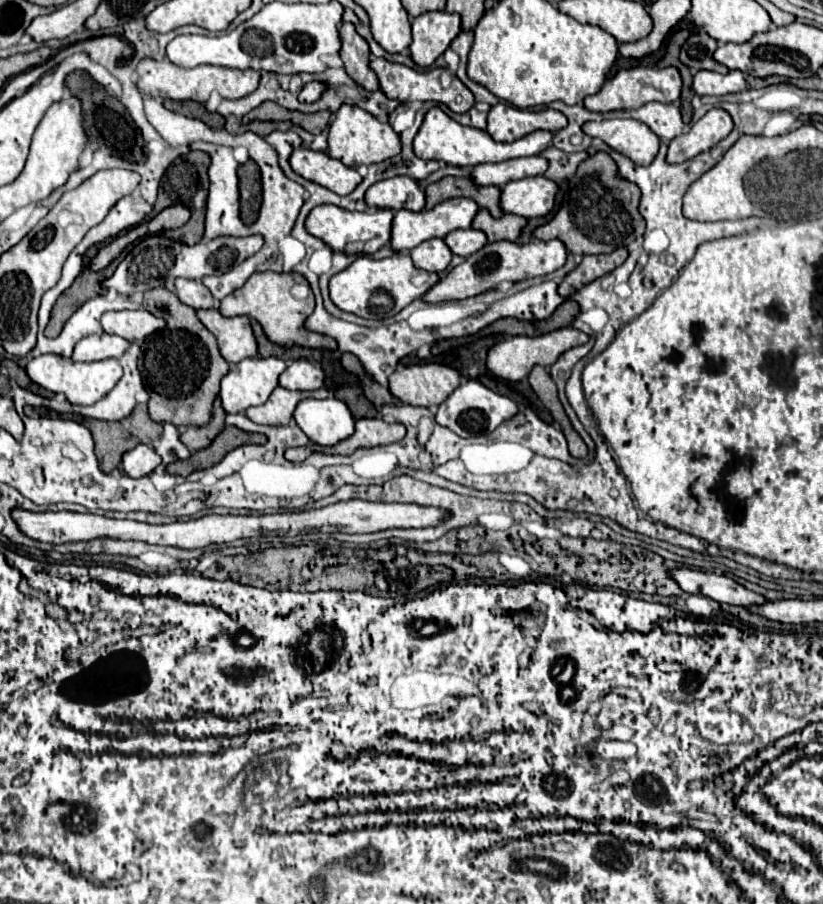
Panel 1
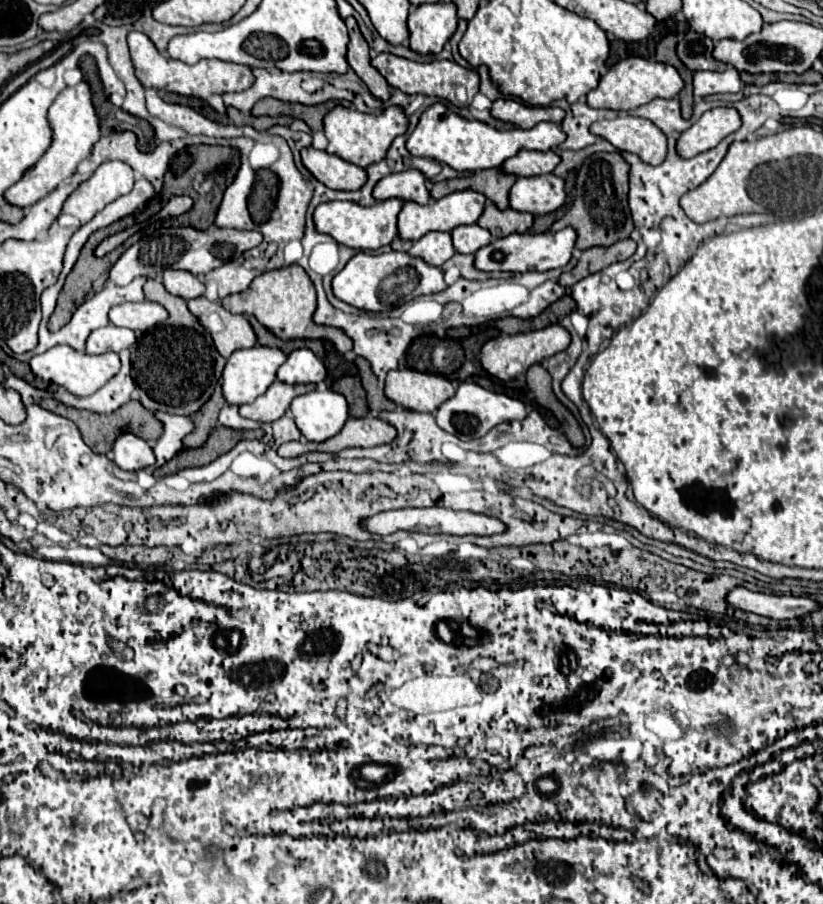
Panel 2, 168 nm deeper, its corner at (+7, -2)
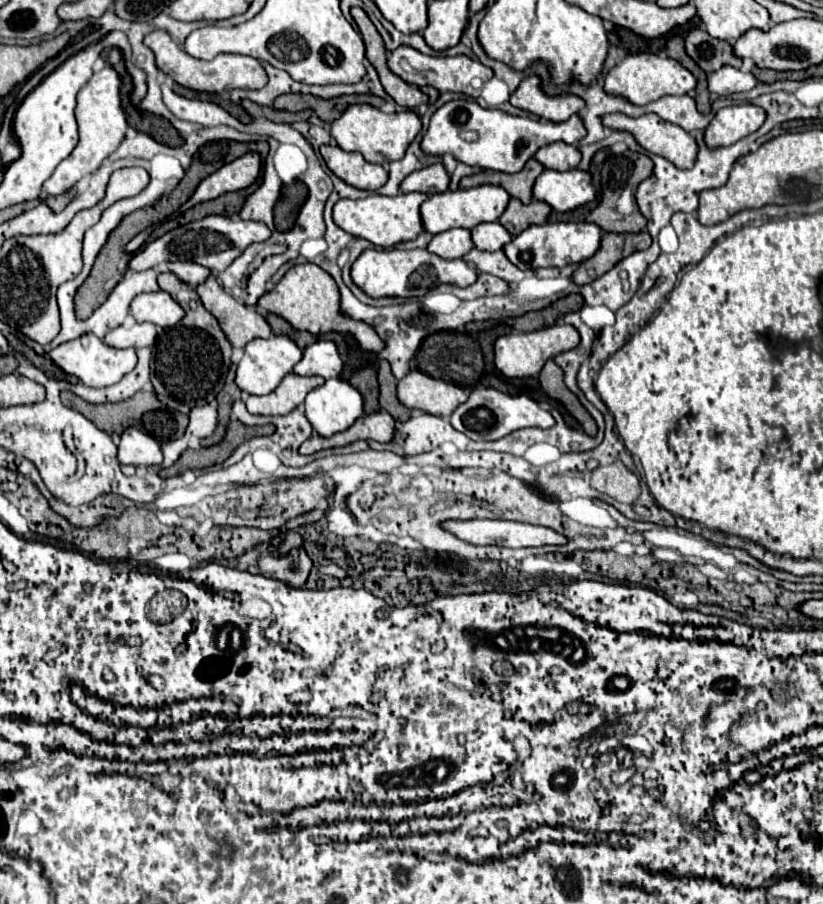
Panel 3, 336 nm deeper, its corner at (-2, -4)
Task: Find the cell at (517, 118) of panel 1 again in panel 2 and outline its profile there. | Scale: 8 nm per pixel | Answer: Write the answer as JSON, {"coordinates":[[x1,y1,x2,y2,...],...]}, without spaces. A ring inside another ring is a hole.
{"coordinates":[[498,98,492,106,492,116,504,122,512,122,518,128,532,128,540,122,556,122,564,120,564,110,554,106,526,106,514,98]]}

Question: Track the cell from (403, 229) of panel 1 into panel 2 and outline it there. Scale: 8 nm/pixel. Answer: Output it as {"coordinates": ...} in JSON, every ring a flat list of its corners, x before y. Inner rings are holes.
{"coordinates":[[460,190,460,192,452,192,444,198,438,200,430,200,428,204,416,204,416,202,404,202,404,208,398,216,398,230,400,230,400,238,402,240,420,240,424,234,432,232,432,230,440,230,440,232,452,232,456,226,462,224,474,224,486,204,486,196,482,192,476,190]]}

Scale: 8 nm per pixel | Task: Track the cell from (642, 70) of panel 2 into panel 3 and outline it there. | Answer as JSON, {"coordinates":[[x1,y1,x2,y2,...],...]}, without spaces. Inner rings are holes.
{"coordinates":[[664,51,659,54,640,52,627,54,623,62,617,64,605,76,603,90,607,90,607,94,621,96,635,106,645,106,653,100,659,100,661,96,667,96,667,94,673,94,673,96,689,94,689,92,693,92,695,84,697,82,693,78,693,74,687,68,683,68,677,60,669,58]]}

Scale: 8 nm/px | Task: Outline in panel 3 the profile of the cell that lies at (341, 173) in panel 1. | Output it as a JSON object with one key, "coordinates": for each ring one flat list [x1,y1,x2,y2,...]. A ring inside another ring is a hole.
{"coordinates":[[331,144,321,146,319,152,327,168,349,186,375,192,387,182,387,172,383,170,383,166,367,162,357,152,345,152,339,146,331,146]]}

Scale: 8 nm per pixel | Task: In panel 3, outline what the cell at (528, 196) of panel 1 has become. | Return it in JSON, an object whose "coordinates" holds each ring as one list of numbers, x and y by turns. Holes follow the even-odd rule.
{"coordinates":[[543,170,533,186,533,198,547,202,557,212,569,212,595,198,591,176,581,170]]}

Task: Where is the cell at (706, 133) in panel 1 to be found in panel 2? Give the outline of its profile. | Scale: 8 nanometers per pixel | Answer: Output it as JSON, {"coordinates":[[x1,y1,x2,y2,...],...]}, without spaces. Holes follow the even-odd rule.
{"coordinates":[[712,108,702,114,702,118,682,132,676,148,682,158,692,158,714,146,718,146,728,134,736,132,742,126,740,114,736,108]]}

